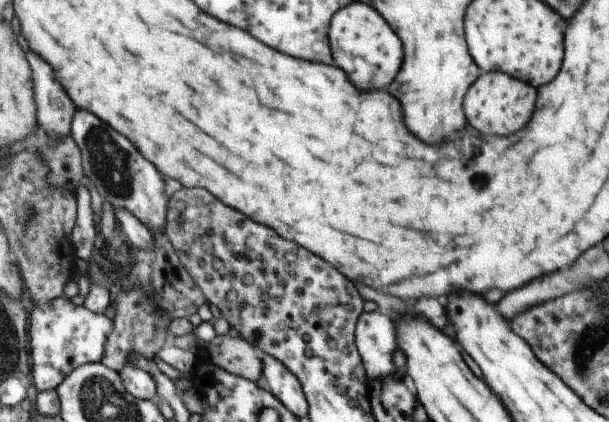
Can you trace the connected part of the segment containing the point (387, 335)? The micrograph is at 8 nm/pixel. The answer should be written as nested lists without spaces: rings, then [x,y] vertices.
[[[363,312],[358,318],[354,330],[354,342],[358,348],[362,368],[367,378],[399,378],[401,374],[395,370],[391,362],[391,354],[397,346],[395,342],[395,324],[389,316],[377,312]]]

